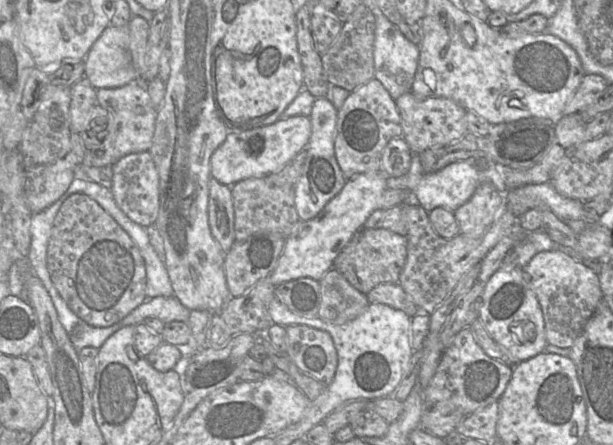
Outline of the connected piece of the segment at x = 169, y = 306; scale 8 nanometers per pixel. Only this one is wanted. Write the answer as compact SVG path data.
M158 296L147 298L120 322L122 328L130 325L137 326L147 318L157 318L164 324L172 321L187 322L190 311L175 296Z

